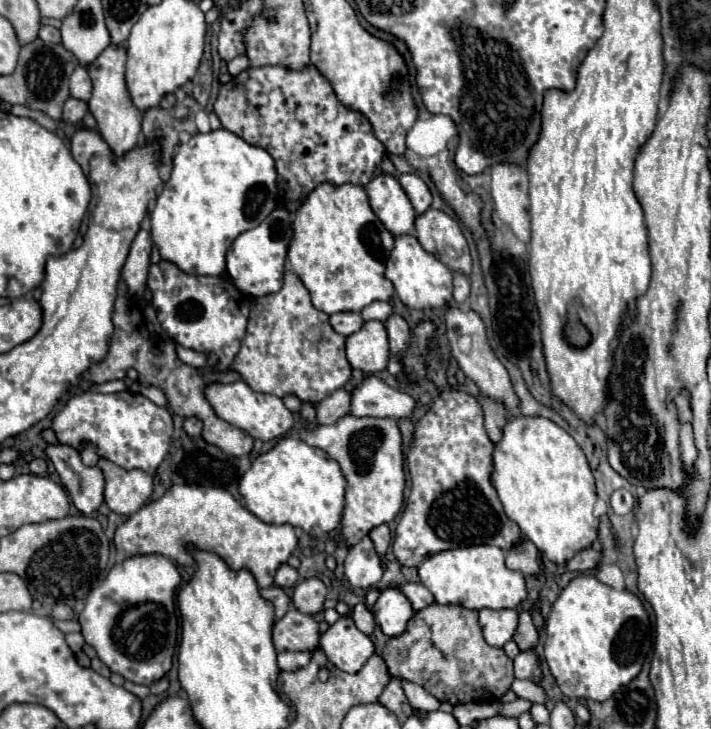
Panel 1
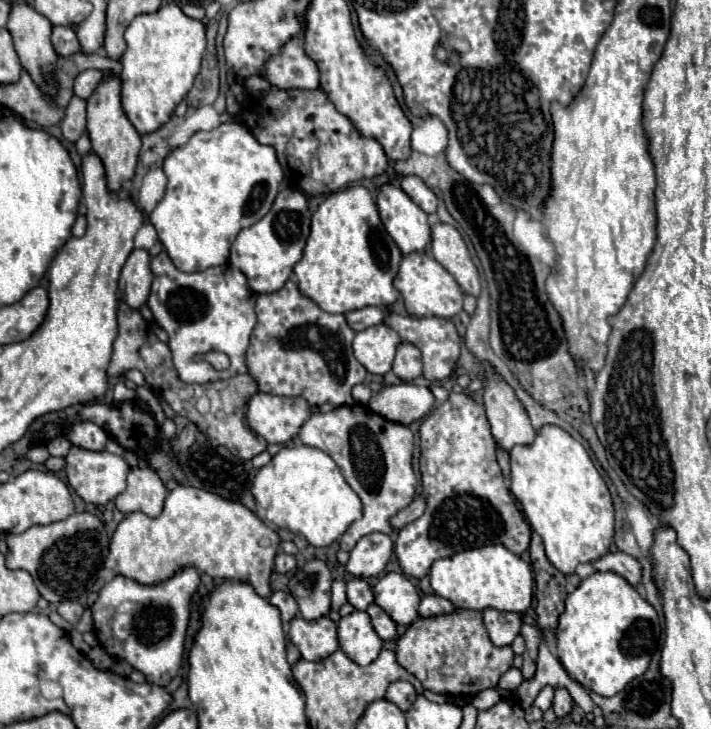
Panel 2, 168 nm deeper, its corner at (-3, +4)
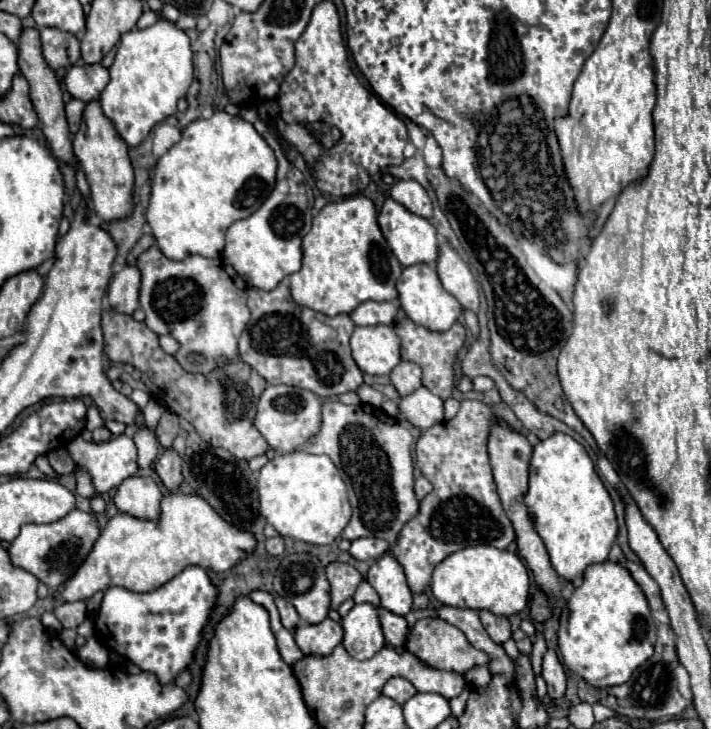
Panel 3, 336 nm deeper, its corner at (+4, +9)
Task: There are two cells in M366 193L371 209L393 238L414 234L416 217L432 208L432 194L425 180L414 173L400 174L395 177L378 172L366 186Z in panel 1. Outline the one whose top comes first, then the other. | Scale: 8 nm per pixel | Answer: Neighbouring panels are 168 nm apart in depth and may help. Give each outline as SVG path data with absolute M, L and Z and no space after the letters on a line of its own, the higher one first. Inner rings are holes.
M378 172L366 186L371 209L393 238L414 234L417 214L398 178Z
M414 173L400 174L397 178L417 216L432 208L432 194L424 179Z

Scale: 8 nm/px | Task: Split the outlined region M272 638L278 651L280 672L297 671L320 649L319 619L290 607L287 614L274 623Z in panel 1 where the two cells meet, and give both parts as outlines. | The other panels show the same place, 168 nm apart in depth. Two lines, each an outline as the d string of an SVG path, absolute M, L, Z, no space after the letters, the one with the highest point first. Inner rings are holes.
M290 607L283 618L276 620L272 630L275 649L280 651L307 651L320 649L319 619Z
M280 651L278 652L278 667L280 672L283 671L297 671L301 667L305 667L310 659L312 653L303 651Z

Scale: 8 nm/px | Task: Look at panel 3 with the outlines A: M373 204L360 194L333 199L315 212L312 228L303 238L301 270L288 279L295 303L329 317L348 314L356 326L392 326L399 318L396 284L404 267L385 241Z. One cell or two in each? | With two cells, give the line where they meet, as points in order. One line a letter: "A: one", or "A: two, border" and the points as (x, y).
A: two, border (396, 302), (393, 300), (363, 301), (350, 315)

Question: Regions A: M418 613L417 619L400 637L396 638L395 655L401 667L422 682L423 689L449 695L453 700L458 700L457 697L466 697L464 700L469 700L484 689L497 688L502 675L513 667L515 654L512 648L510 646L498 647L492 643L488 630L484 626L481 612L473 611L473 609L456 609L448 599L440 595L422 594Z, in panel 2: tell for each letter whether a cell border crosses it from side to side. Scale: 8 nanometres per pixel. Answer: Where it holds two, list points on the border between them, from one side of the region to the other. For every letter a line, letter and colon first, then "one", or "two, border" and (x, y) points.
A: two, border (456, 609), (431, 616), (419, 616)

